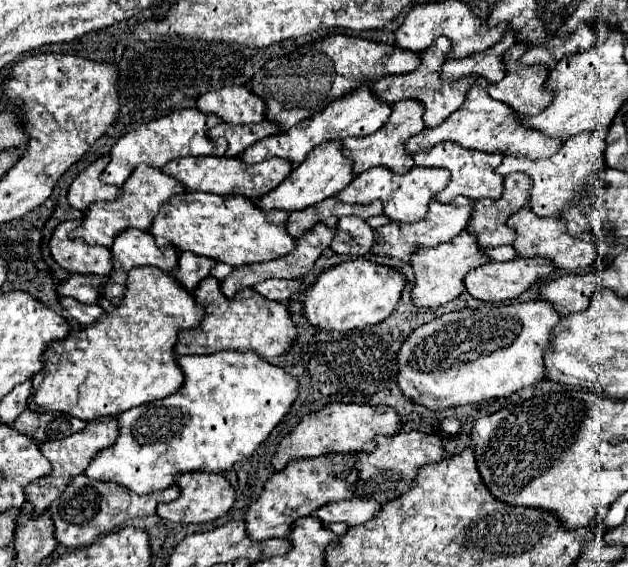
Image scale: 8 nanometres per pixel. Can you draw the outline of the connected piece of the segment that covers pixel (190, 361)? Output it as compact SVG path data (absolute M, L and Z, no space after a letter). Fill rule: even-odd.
M220 351L212 355L184 355L176 359L184 371L184 385L178 393L164 397L156 403L140 405L118 415L120 437L114 447L94 457L86 475L98 481L116 481L138 495L156 493L176 483L180 473L192 471L228 471L252 453L270 437L272 429L292 409L298 387L296 377L284 373L284 369L264 361L256 351Z

